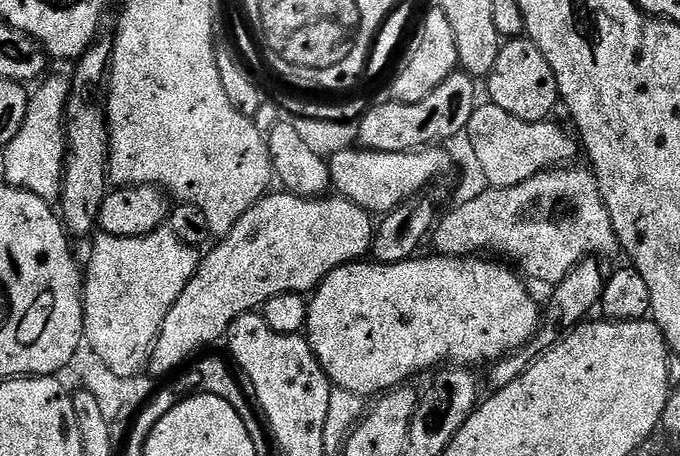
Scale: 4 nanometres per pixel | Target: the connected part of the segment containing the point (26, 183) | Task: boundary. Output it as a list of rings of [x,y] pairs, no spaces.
[[[50,76],[39,85],[41,88],[37,92],[31,93],[22,130],[18,130],[18,134],[14,134],[11,142],[2,149],[3,179],[12,188],[24,188],[38,198],[56,202],[60,198],[60,190],[64,182],[64,162],[68,154],[66,105],[70,84],[65,77],[63,80],[60,76]]]

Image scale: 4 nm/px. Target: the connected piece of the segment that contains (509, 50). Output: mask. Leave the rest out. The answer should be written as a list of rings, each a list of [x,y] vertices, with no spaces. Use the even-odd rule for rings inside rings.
[[[527,38],[509,39],[501,47],[498,62],[494,62],[494,70],[486,77],[486,84],[488,84],[487,99],[491,103],[526,122],[547,121],[555,104],[561,100],[558,78],[554,78],[554,70],[550,70],[546,54],[542,54],[536,43]]]

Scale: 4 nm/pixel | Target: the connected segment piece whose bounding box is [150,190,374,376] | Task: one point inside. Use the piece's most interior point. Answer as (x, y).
(286, 243)

